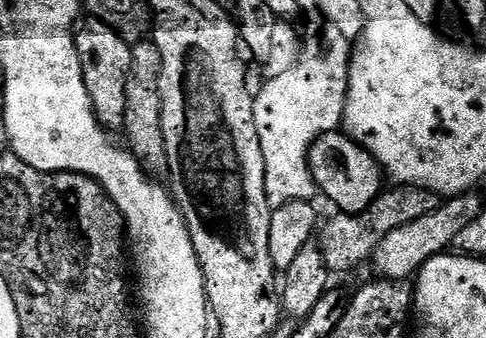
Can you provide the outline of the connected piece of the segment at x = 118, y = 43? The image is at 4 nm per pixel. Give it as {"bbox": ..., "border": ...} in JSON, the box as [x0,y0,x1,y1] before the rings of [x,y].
{"bbox":[74,17,132,129],"border":[[[98,17],[85,19],[78,24],[77,30],[74,32],[75,48],[83,70],[85,89],[89,93],[100,125],[104,129],[112,129],[111,127],[119,129],[122,128],[125,121],[125,85],[129,77],[132,44],[120,32],[113,30],[108,23],[104,23],[102,19]]]}

